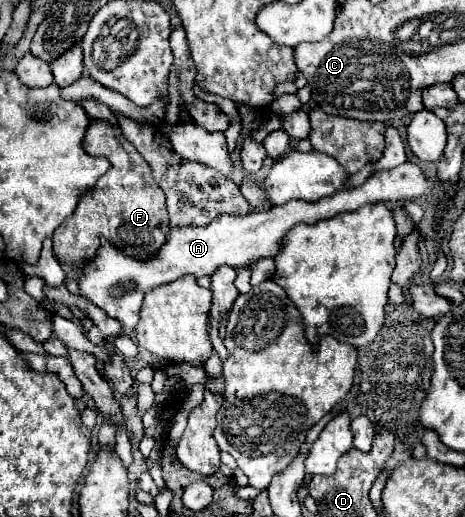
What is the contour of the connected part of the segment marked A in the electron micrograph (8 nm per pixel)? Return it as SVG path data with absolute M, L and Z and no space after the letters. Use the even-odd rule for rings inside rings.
M404 162L402 166L390 170L390 172L376 172L372 174L362 186L354 190L340 190L334 196L328 196L318 202L304 202L304 200L290 200L288 204L282 204L280 208L270 208L262 212L250 212L248 216L230 216L220 214L214 218L206 228L170 228L164 246L158 250L158 254L146 262L140 262L132 256L126 256L120 248L110 244L108 240L100 242L100 248L88 264L82 266L78 288L80 296L90 300L94 306L104 310L110 318L118 320L128 336L132 336L132 330L138 324L140 304L148 290L174 282L182 276L210 276L218 266L228 264L232 268L248 266L252 260L258 258L272 258L272 252L276 252L276 244L284 238L284 232L288 232L292 226L306 222L316 224L320 220L332 218L342 212L354 212L356 208L364 204L376 204L376 202L396 202L396 200L412 200L422 194L426 194L430 188L430 182L422 174L422 170L412 164Z

